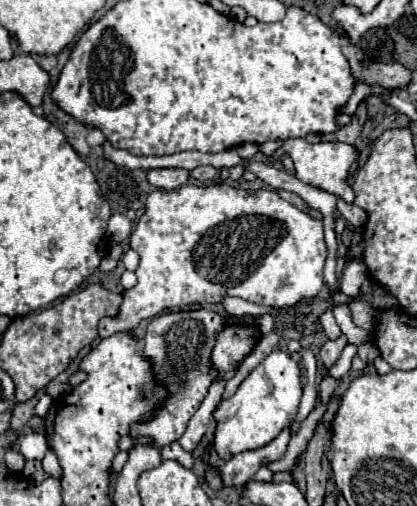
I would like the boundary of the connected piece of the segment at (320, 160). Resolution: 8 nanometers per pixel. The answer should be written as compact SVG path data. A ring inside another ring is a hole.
M288 139L272 157L278 161L282 153L288 153L294 161L294 169L296 169L296 177L306 183L306 185L312 185L316 189L322 189L326 193L332 193L344 201L352 204L355 199L355 193L349 184L348 174L352 163L358 159L360 151L356 145L348 145L348 143L340 143L340 141L334 141L334 143L306 143L304 139Z

